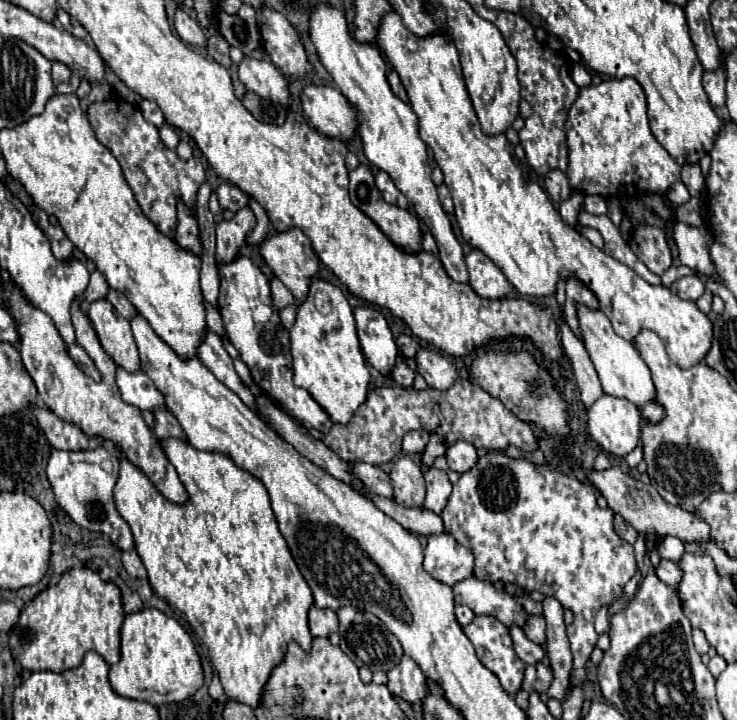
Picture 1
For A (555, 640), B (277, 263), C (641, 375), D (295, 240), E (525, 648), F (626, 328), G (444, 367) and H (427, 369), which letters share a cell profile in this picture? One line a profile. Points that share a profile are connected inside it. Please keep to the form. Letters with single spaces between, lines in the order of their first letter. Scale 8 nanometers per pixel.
A
B D
C
E
F
G H

